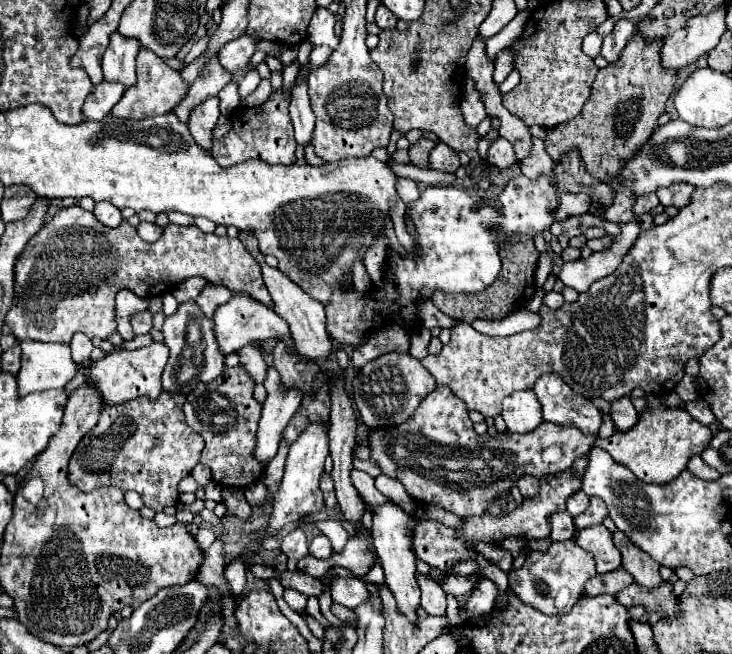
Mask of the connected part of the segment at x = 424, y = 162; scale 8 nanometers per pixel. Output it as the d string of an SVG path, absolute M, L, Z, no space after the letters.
M420 139L416 145L410 145L410 149L408 149L408 153L410 153L410 161L412 161L412 165L414 167L428 167L428 155L430 155L430 151L434 149L434 141L430 141L430 139Z

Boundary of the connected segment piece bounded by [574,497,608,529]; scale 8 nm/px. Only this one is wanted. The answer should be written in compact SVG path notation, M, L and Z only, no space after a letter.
M590 497L588 509L586 509L582 515L574 517L574 523L576 523L580 529L584 529L584 527L596 525L596 523L602 523L606 517L608 517L608 509L606 509L604 501L600 501L600 497Z

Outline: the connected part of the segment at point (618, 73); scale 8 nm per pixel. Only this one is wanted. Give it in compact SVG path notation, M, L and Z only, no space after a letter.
M638 27L634 29L628 45L622 51L622 57L614 65L598 71L592 85L592 95L584 103L580 117L546 129L544 143L552 159L578 147L586 169L594 179L606 181L606 177L618 175L616 171L622 167L624 159L632 157L650 139L652 129L656 127L658 117L664 113L666 101L674 91L678 71L664 69L664 65L660 65L662 43L664 39L648 39L638 31Z

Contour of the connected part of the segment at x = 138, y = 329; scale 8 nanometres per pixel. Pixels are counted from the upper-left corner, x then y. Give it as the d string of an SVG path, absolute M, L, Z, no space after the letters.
M142 311L142 313L134 313L132 315L132 329L136 335L146 335L152 329L152 313L150 311Z

